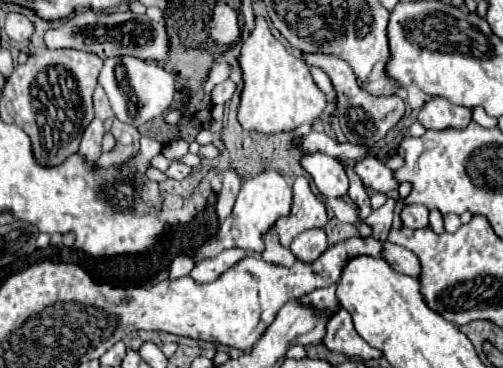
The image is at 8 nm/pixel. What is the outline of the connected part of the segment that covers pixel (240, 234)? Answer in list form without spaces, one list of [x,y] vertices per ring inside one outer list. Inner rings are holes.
[[[264,171],[258,177],[246,179],[236,197],[232,215],[220,225],[218,233],[196,251],[194,261],[200,263],[202,259],[216,257],[220,251],[232,249],[232,247],[240,247],[250,253],[262,253],[264,251],[264,235],[276,223],[276,219],[286,217],[290,213],[290,207],[292,207],[292,187],[284,179],[284,175],[280,175],[278,171]]]

